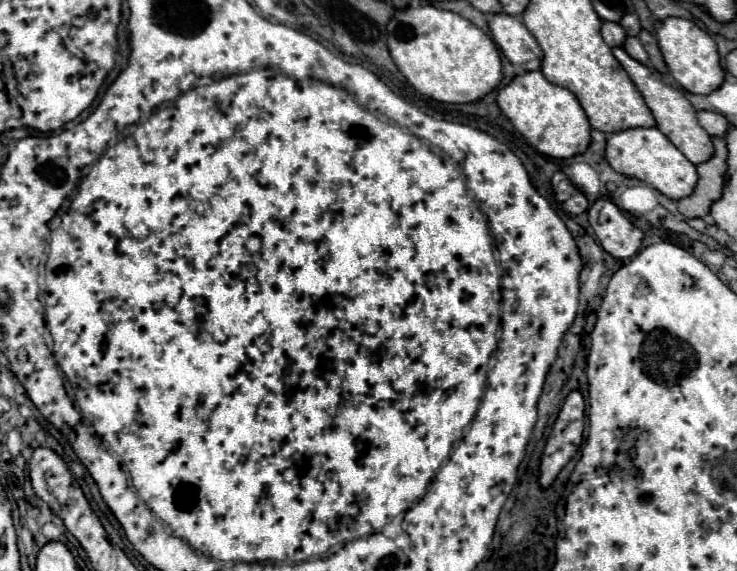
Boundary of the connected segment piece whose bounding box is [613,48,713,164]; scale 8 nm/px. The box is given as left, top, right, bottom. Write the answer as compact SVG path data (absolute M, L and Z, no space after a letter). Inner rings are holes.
M613 48L615 58L621 62L621 66L625 68L625 72L629 74L629 78L635 82L635 86L639 88L639 92L643 94L649 110L653 112L655 120L657 120L657 128L693 162L693 164L703 164L713 156L713 142L711 136L703 130L703 126L697 122L697 112L691 106L691 102L685 98L685 94L681 90L675 90L671 86L667 86L663 80L659 80L645 64L633 60L623 48Z

